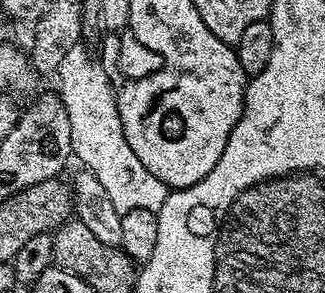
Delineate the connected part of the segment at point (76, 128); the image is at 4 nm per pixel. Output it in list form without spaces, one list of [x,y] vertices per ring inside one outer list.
[[[82,43],[73,46],[65,58],[61,58],[59,71],[57,73],[59,85],[57,91],[59,98],[65,102],[65,114],[69,114],[69,130],[71,131],[71,150],[74,159],[80,160],[82,167],[91,172],[105,186],[105,194],[109,194],[109,202],[119,213],[129,210],[153,210],[159,212],[168,194],[166,184],[160,182],[145,166],[141,166],[141,158],[133,154],[133,149],[129,147],[129,142],[125,142],[125,134],[121,126],[121,114],[117,110],[117,98],[115,97],[117,88],[112,77],[108,76],[103,68],[102,59],[97,58]]]

